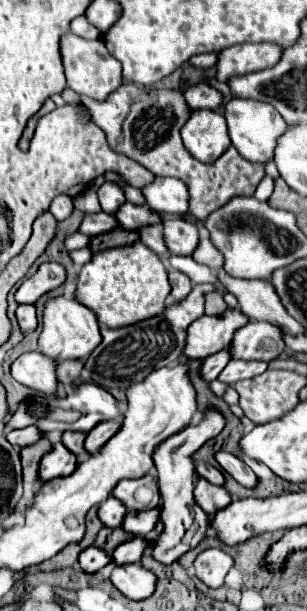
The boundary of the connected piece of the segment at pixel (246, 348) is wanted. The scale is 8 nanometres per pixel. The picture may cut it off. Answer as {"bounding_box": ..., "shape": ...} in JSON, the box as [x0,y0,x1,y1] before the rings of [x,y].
{"bounding_box":[231,322,283,360],"shape":[[[249,322],[239,332],[235,332],[231,344],[233,360],[273,360],[283,350],[281,330],[269,322]]]}

